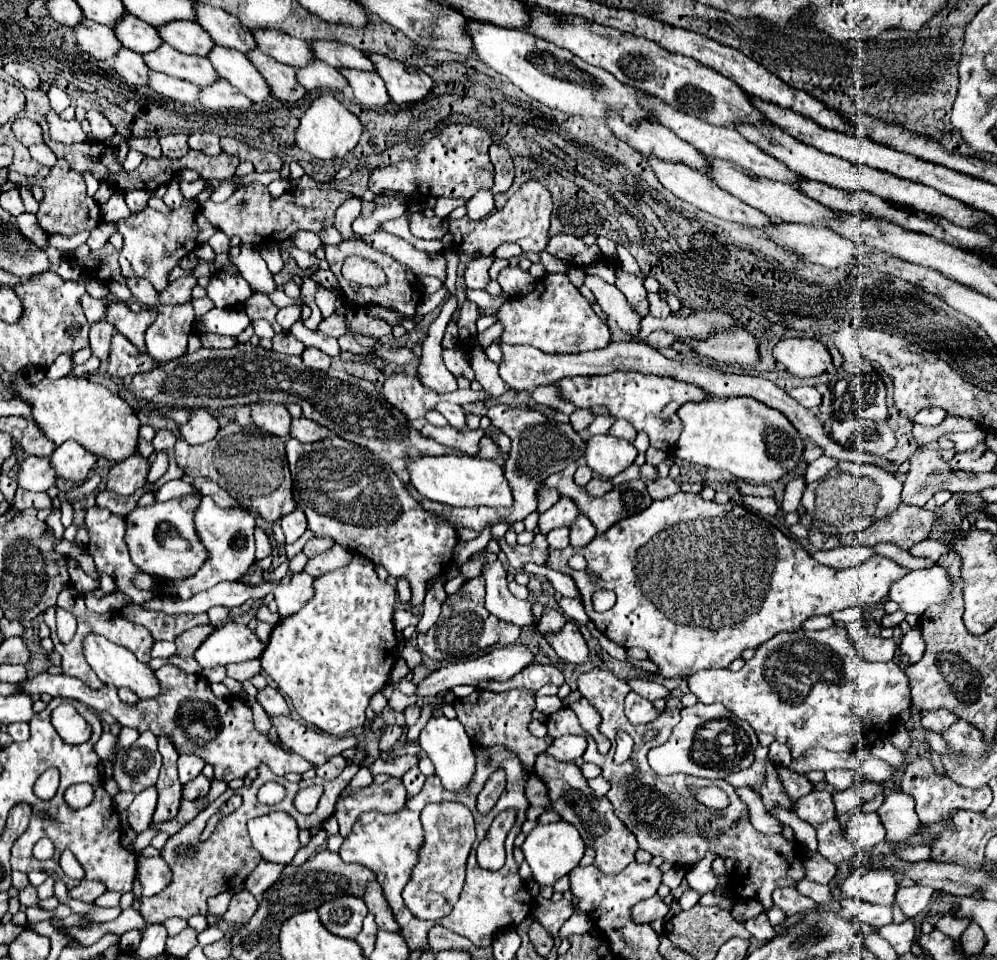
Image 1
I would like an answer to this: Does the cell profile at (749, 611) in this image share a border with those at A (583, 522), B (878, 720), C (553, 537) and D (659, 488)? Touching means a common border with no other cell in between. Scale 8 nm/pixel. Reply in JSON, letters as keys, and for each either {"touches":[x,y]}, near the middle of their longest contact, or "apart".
{"A":{"touches":[583,545]},"B":{"touches":[778,633]},"C":{"touches":[559,550]},"D":{"touches":[667,497]}}

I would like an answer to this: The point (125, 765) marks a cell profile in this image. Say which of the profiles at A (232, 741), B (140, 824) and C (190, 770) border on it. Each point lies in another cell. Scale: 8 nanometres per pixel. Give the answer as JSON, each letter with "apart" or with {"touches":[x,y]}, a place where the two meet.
{"A":{"touches":[150,731]},"B":{"touches":[145,789]},"C":"apart"}

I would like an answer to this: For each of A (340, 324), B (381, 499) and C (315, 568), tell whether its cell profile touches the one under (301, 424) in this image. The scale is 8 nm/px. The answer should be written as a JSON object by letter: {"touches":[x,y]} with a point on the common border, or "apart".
{"A":"apart","B":{"touches":[312,442]},"C":"apart"}

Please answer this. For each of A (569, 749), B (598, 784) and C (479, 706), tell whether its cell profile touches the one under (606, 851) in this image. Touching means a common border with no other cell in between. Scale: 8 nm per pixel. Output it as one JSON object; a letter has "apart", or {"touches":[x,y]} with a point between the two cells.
{"A":{"touches":[559,759]},"B":{"touches":[591,791]},"C":{"touches":[535,759]}}

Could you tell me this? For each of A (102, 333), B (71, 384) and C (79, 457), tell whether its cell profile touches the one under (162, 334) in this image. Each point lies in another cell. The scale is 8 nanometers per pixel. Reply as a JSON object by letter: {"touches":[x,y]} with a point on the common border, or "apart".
{"A":"apart","B":"apart","C":"apart"}

